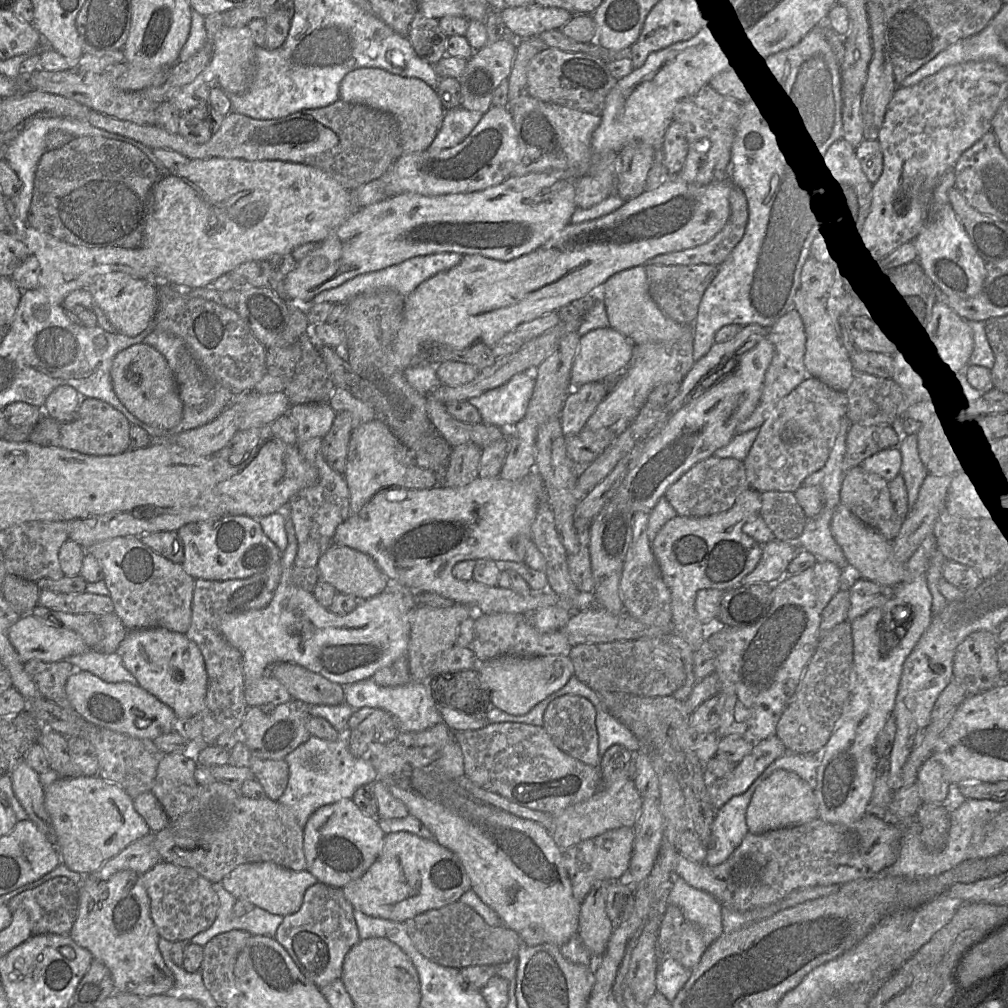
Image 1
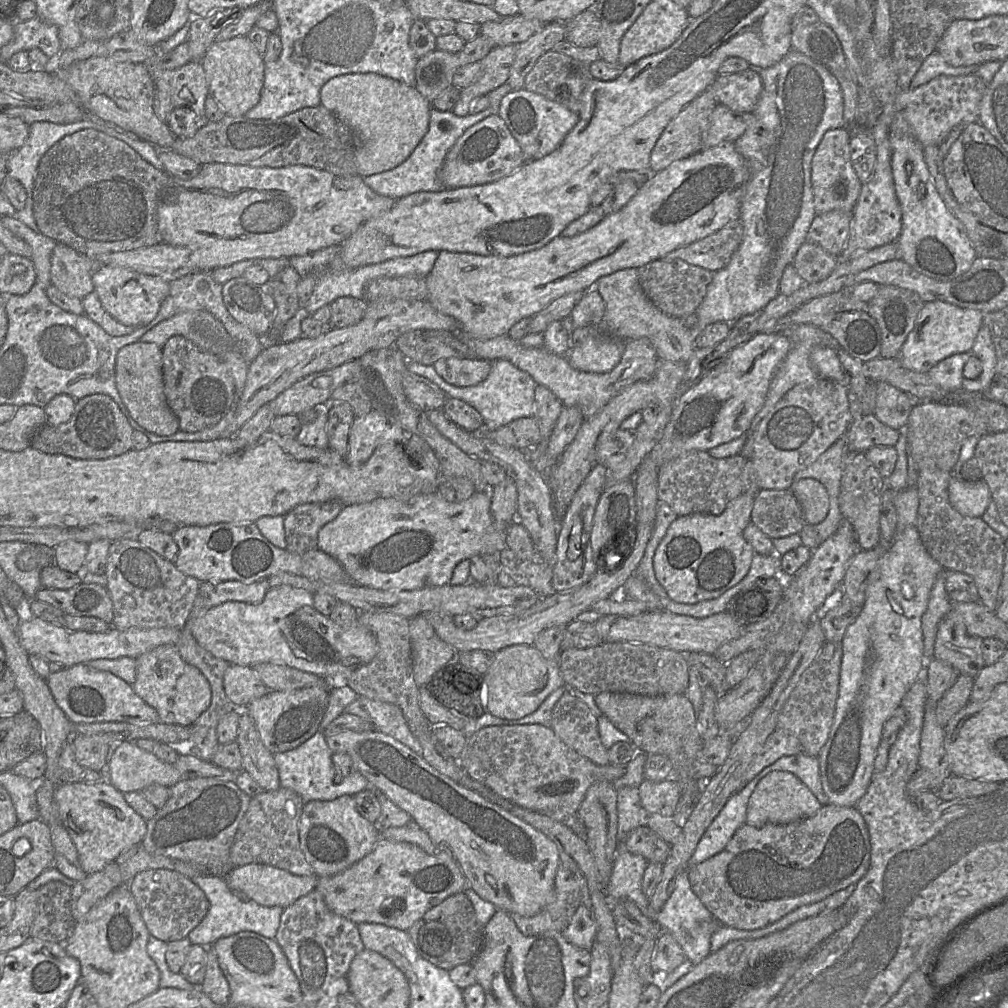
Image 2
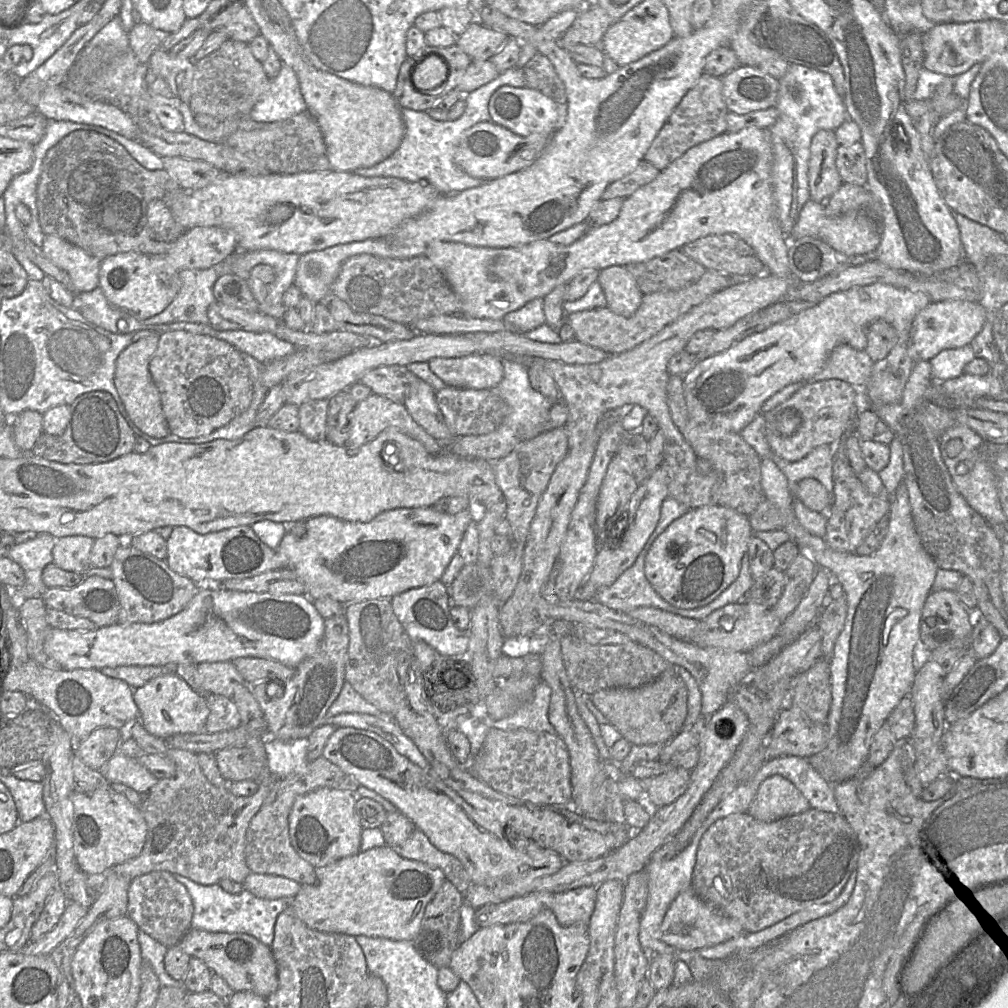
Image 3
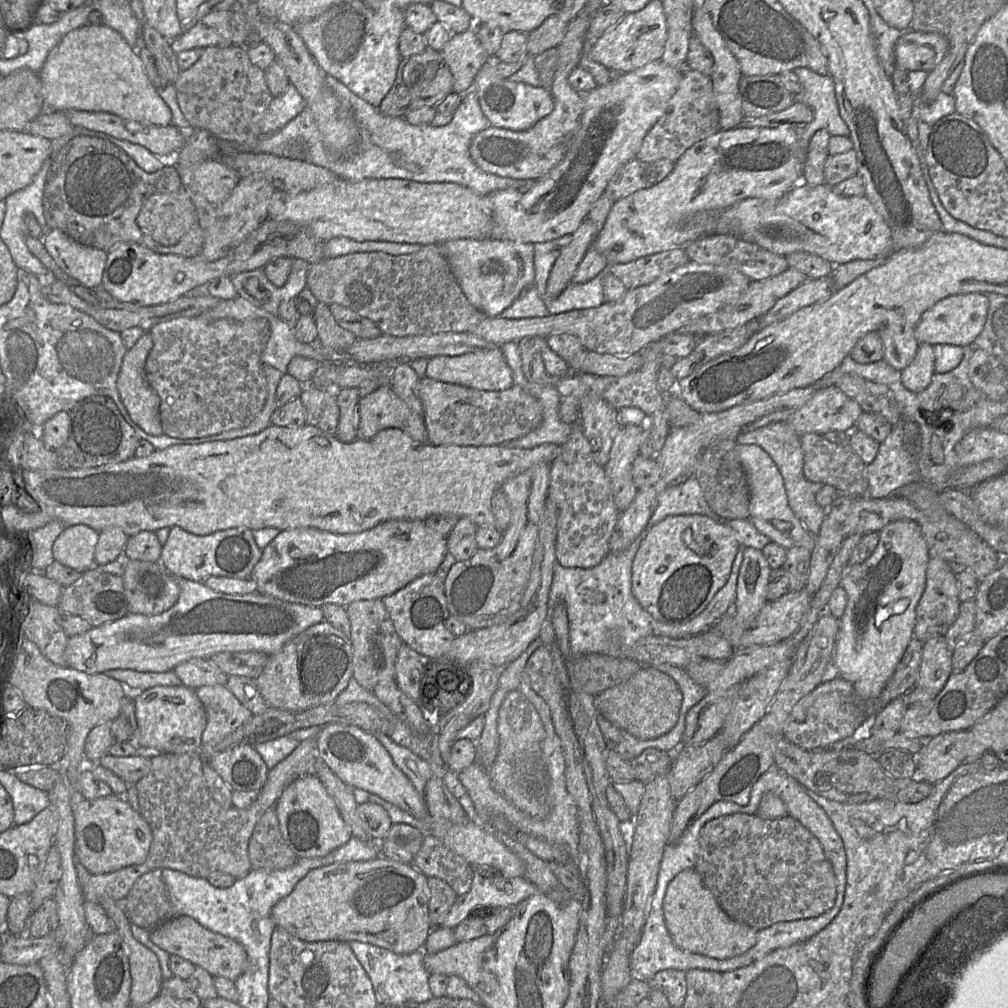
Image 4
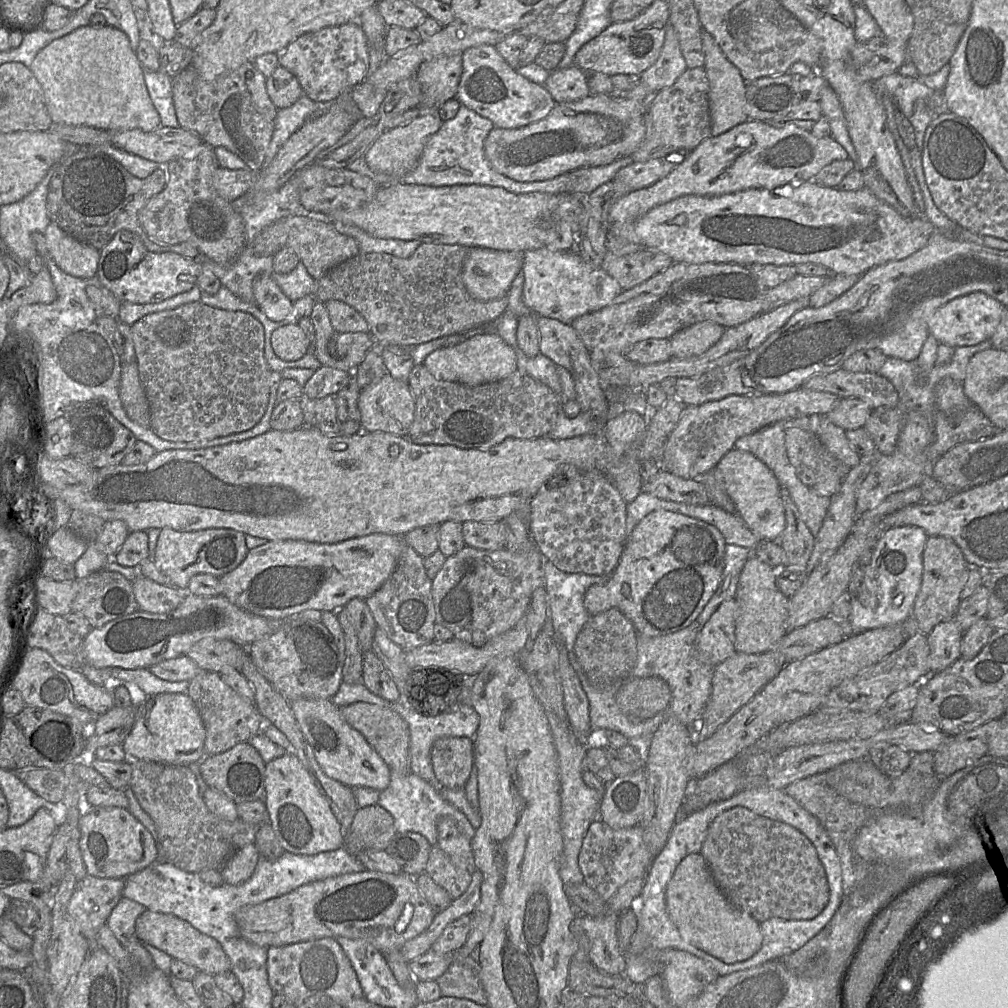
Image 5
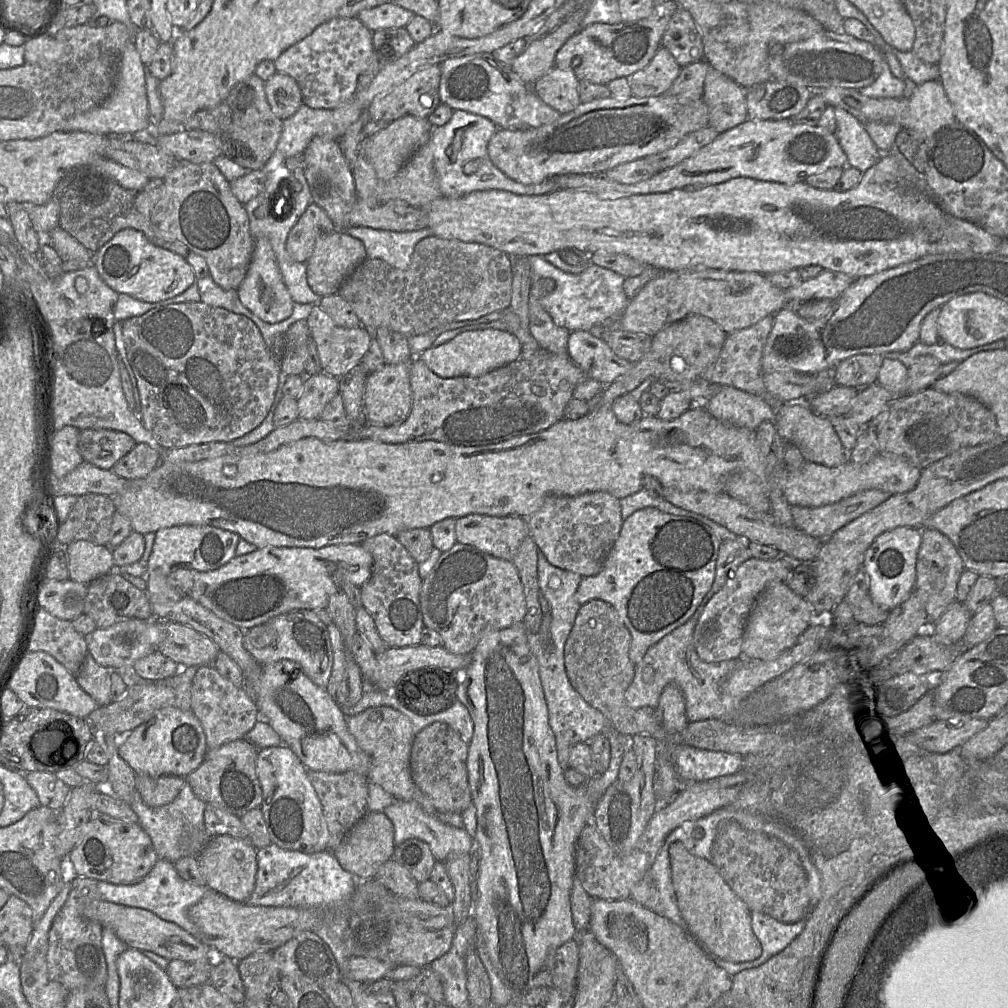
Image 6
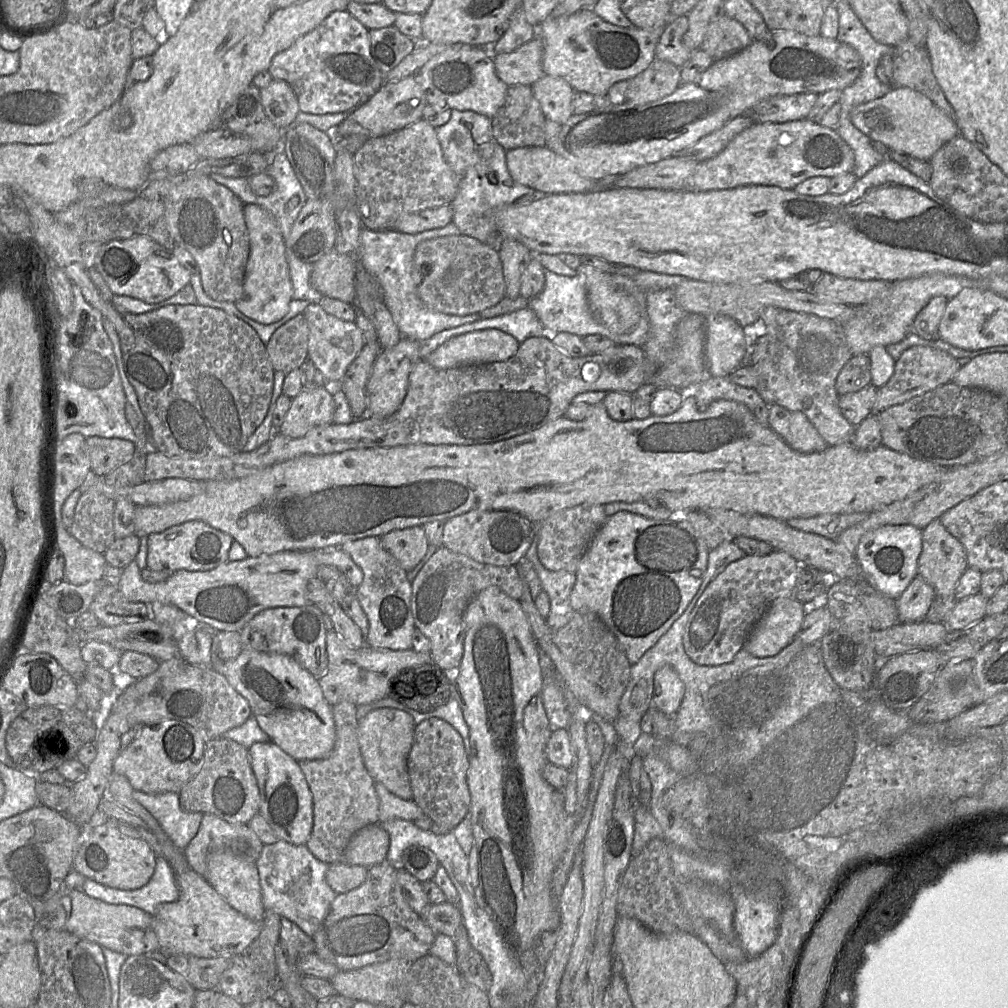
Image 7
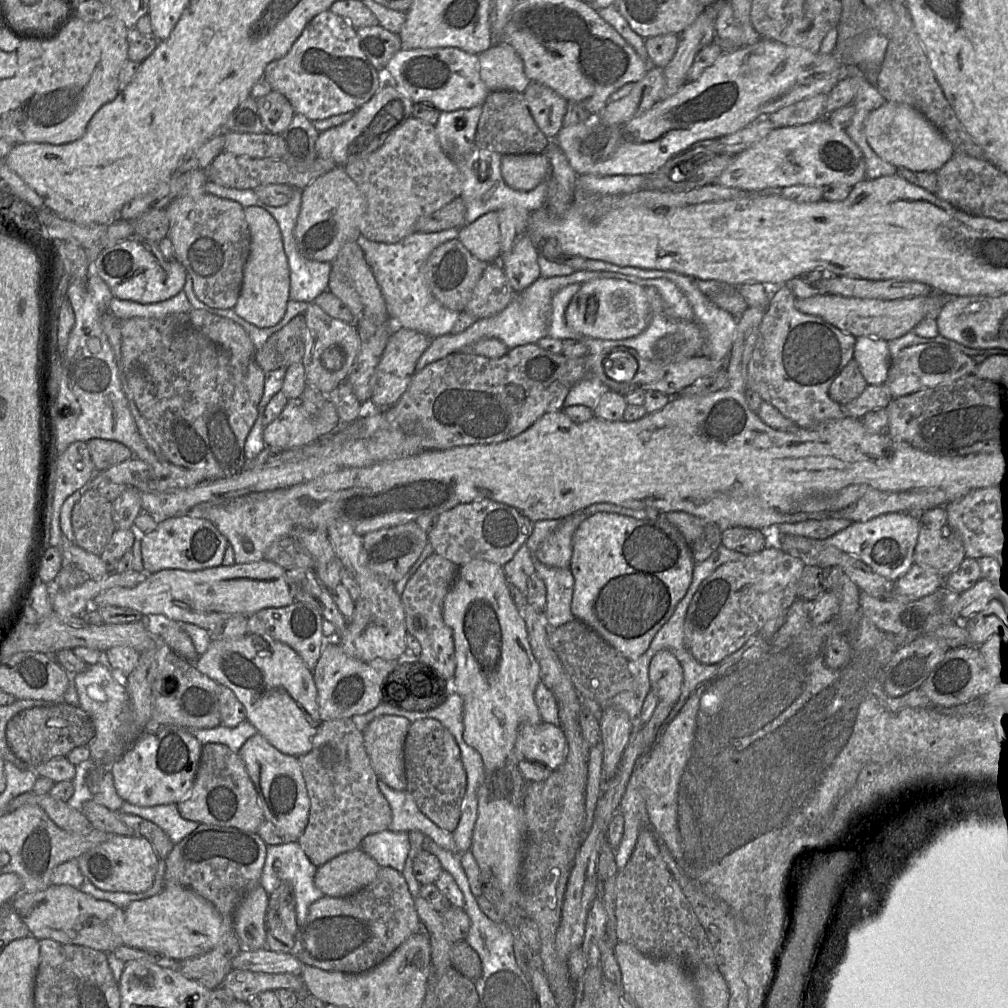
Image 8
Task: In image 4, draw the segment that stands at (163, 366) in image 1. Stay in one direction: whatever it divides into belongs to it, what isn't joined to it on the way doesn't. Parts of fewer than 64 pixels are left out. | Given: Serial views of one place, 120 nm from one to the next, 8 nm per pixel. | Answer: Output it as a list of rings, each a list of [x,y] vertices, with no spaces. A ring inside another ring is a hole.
[[[145,332],[137,343],[128,350],[122,360],[117,379],[117,390],[132,421],[147,434],[160,436],[163,435],[159,413],[160,399],[145,378],[145,364],[152,348],[152,336],[149,332]]]

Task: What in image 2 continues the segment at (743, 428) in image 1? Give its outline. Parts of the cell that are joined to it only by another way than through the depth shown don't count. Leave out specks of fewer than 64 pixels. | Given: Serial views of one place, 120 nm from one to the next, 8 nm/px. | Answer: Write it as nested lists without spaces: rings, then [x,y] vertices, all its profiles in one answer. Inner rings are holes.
[[[795,324],[781,331],[781,334],[783,334],[789,339],[791,343],[791,348],[772,378],[764,406],[753,418],[750,431],[755,430],[757,428],[759,423],[771,412],[774,406],[791,389],[803,382],[819,377],[810,359],[811,353],[814,348],[818,346],[826,346],[833,348],[837,351],[840,349],[840,346],[830,334],[812,325]]]

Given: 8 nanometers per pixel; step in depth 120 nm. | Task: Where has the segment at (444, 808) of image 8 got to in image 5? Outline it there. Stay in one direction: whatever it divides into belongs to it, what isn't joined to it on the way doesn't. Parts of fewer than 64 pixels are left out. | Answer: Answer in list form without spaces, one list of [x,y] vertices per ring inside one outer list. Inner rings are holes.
[[[444,737],[431,749],[434,775],[441,788],[464,789],[473,768],[473,741],[466,737]]]

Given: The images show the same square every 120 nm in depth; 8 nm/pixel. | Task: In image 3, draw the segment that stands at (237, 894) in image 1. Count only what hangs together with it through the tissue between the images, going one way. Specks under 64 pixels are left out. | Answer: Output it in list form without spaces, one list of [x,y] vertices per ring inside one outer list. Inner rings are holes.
[[[251,872],[242,886],[253,895],[264,899],[292,899],[299,891],[301,884],[286,877]]]

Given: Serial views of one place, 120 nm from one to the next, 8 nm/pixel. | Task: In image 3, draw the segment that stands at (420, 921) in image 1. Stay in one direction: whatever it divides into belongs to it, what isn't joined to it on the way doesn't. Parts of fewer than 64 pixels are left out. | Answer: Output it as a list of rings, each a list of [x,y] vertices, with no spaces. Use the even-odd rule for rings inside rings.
[[[447,879],[427,904],[418,934],[412,943],[417,952],[437,968],[448,967],[451,956],[459,946],[461,907],[464,895]]]

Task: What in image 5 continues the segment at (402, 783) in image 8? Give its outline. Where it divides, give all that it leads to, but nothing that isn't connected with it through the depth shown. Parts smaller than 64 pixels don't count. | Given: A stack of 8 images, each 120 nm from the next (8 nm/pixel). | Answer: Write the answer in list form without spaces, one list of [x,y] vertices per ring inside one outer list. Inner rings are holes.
[[[356,702],[338,708],[347,724],[364,736],[366,741],[379,754],[391,771],[401,773],[410,771],[410,731],[408,724],[399,714],[390,709],[366,702]]]

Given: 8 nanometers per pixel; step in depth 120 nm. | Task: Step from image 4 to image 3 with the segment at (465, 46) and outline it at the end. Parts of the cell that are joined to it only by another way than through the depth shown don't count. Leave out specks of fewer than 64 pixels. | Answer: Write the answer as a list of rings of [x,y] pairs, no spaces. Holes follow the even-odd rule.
[[[473,22],[465,33],[458,36],[456,46],[464,51],[473,62],[491,61],[509,39],[513,38],[478,22]]]

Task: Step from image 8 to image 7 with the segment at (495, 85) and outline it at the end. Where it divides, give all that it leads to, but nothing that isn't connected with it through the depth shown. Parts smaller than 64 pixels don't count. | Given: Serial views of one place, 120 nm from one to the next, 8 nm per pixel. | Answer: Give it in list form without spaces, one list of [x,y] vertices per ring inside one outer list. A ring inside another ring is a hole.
[[[535,37],[512,52],[495,55],[493,62],[496,75],[508,87],[531,86],[544,75],[542,56],[543,42]]]

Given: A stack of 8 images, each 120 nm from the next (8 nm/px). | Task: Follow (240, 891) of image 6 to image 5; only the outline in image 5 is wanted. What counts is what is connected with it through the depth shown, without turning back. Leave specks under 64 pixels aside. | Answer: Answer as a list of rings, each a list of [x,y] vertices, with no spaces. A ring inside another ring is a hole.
[[[254,843],[236,850],[219,870],[224,884],[239,885],[247,881],[252,876],[259,858]]]

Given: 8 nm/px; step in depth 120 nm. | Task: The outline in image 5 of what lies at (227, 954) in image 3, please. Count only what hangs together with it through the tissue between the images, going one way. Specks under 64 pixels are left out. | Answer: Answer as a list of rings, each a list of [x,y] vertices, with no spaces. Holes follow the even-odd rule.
[[[144,911],[135,921],[135,937],[141,943],[149,944],[168,954],[172,959],[195,967],[199,972],[215,975],[231,970],[230,960],[215,938],[203,934],[175,915]]]

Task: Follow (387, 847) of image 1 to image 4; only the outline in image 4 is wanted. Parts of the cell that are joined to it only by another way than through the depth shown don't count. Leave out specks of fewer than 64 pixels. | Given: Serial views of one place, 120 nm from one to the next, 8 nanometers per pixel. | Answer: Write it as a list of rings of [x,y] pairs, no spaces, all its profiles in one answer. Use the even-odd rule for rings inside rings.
[[[383,856],[364,862],[342,862],[312,869],[293,891],[279,900],[271,916],[276,926],[306,942],[359,941],[396,954],[423,950],[432,929],[428,917],[430,893],[427,877],[410,864],[402,864]]]

